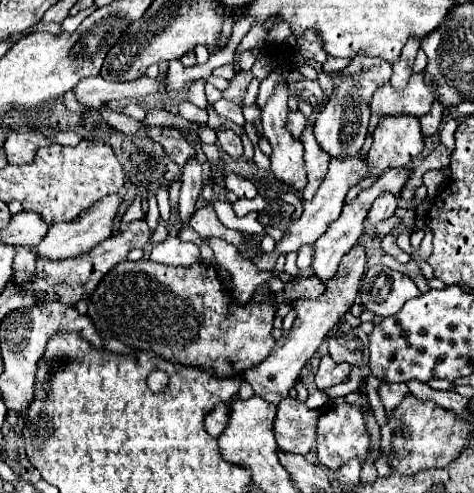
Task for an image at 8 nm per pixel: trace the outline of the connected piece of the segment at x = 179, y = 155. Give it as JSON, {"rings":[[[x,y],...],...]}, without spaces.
{"rings":[[[146,127],[146,135],[148,139],[152,139],[154,143],[160,143],[166,151],[166,155],[178,163],[180,167],[186,163],[186,159],[190,159],[190,155],[196,155],[194,145],[190,145],[182,133],[178,129],[168,129],[168,127]]]}

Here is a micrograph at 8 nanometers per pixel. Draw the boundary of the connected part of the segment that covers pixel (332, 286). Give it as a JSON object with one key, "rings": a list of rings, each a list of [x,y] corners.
{"rings":[[[354,245],[348,251],[348,255],[342,257],[334,279],[330,279],[330,283],[326,283],[326,291],[316,301],[300,299],[298,303],[292,303],[292,309],[296,311],[296,321],[294,321],[292,329],[286,331],[276,341],[272,353],[258,367],[252,367],[250,371],[242,373],[242,377],[252,385],[256,395],[260,395],[264,401],[274,403],[274,405],[278,405],[288,395],[288,389],[298,379],[300,369],[314,355],[314,351],[320,347],[320,343],[326,339],[326,335],[334,327],[340,325],[342,315],[346,311],[350,311],[354,297],[358,293],[360,281],[364,277],[364,271],[366,271],[366,249],[364,249],[364,245]]]}

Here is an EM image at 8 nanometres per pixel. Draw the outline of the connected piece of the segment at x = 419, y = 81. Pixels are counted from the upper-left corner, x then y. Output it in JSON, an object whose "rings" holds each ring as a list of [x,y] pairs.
{"rings":[[[424,71],[422,73],[414,73],[410,77],[410,83],[402,89],[402,91],[396,91],[390,83],[382,85],[376,93],[374,93],[374,99],[372,99],[372,113],[380,113],[380,117],[386,117],[386,115],[416,115],[416,117],[422,117],[426,115],[432,105],[438,101],[438,85],[436,83],[428,83],[426,77],[424,77]]]}

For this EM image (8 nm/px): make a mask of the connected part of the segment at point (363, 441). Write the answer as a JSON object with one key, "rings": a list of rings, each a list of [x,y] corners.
{"rings":[[[342,403],[338,407],[332,407],[328,413],[324,413],[318,421],[318,441],[316,441],[316,455],[324,467],[330,471],[338,471],[348,459],[352,457],[368,457],[368,435],[366,435],[366,421],[358,405]]]}

